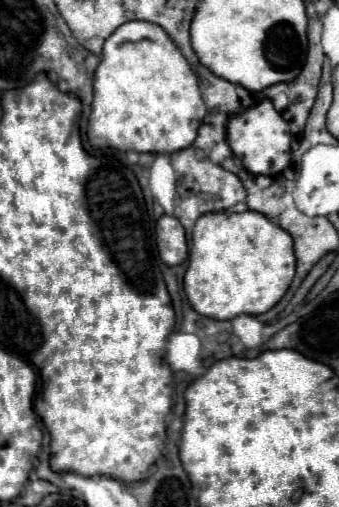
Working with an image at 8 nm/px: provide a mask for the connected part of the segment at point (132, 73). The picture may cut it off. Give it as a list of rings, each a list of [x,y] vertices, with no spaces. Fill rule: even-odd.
[[[131,20],[121,24],[103,44],[101,62],[93,74],[93,104],[87,128],[87,140],[93,148],[115,148],[123,152],[151,152],[173,154],[185,150],[197,138],[197,130],[207,114],[197,76],[189,68],[185,56],[167,36],[167,32],[145,20]]]

